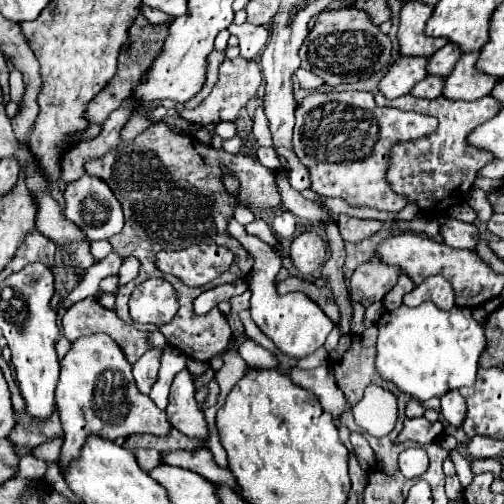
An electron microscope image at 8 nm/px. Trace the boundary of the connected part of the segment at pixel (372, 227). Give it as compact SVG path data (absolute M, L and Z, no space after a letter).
M338 215L336 223L340 225L342 239L350 241L350 243L362 241L362 239L374 235L376 231L380 231L380 227L382 227L382 221L376 221L376 219L356 219L356 217L350 217L350 215Z

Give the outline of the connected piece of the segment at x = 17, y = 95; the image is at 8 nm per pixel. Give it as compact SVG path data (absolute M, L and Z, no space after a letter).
M14 69L10 73L10 95L16 103L22 101L22 95L24 95L24 83L22 83L22 73L18 69Z

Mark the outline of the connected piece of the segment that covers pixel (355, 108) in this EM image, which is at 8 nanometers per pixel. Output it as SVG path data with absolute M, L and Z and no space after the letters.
M330 91L330 93L312 93L302 101L300 107L296 107L296 127L294 127L292 143L300 161L308 165L314 193L322 197L340 197L352 207L370 207L376 211L398 213L406 205L406 199L390 191L390 185L386 181L388 155L384 155L384 151L390 151L390 147L398 141L410 141L410 139L430 135L436 131L436 127L438 127L438 121L434 117L408 113L394 107L378 107L374 103L372 93Z

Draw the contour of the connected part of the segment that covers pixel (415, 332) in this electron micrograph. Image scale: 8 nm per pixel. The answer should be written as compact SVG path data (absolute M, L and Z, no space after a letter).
M426 301L418 307L402 305L384 317L376 323L376 369L384 381L394 383L400 391L418 401L442 397L450 389L476 381L478 359L486 349L486 337L482 325L470 315L470 309L454 307L448 313Z

